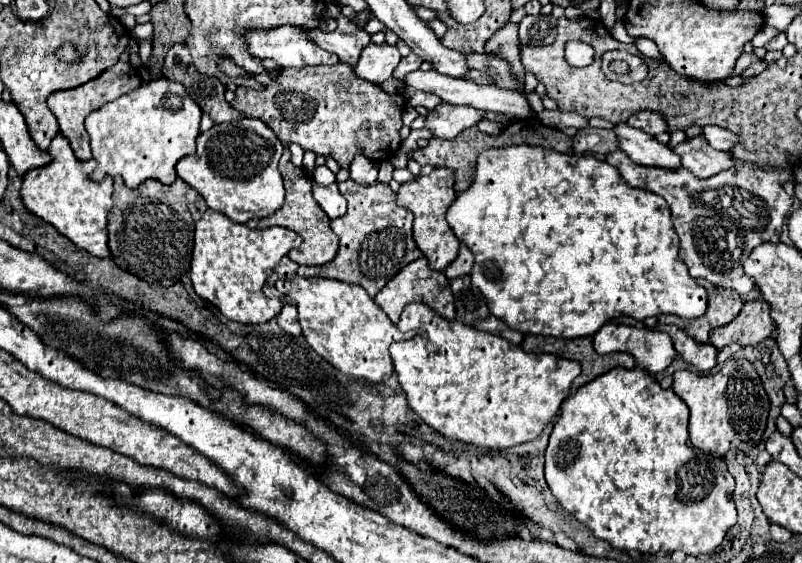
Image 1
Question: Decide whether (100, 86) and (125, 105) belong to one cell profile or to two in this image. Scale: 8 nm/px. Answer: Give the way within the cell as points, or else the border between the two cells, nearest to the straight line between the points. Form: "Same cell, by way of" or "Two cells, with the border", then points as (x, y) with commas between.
Two cells, with the border (93, 159), (89, 134), (85, 127), (86, 118), (94, 110), (102, 108), (104, 104), (117, 100), (120, 96), (135, 90), (143, 82)

